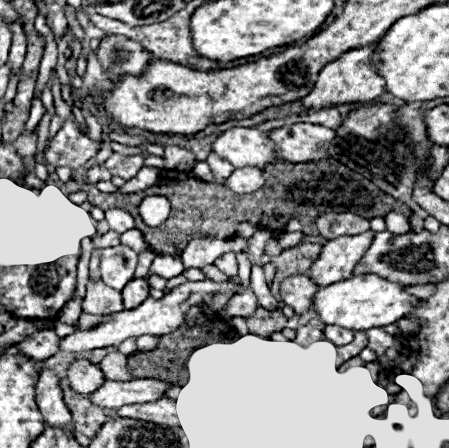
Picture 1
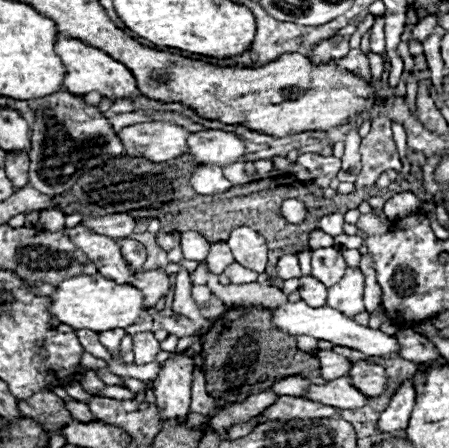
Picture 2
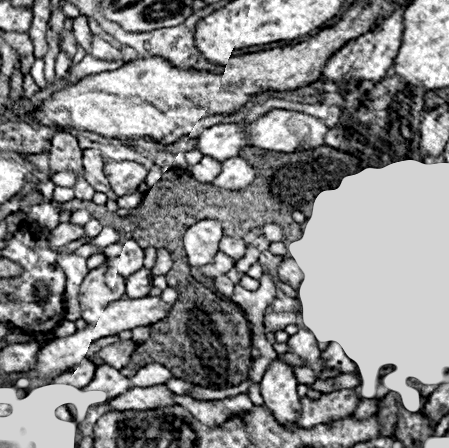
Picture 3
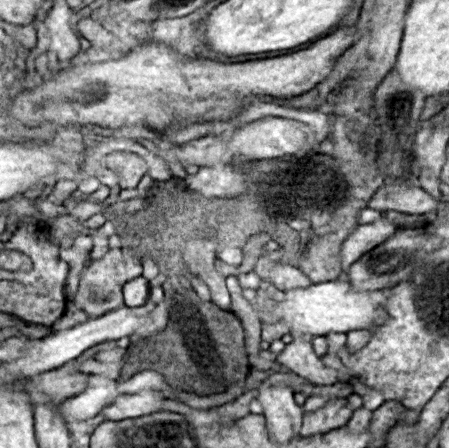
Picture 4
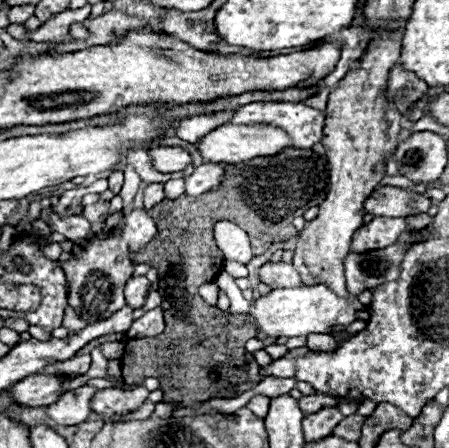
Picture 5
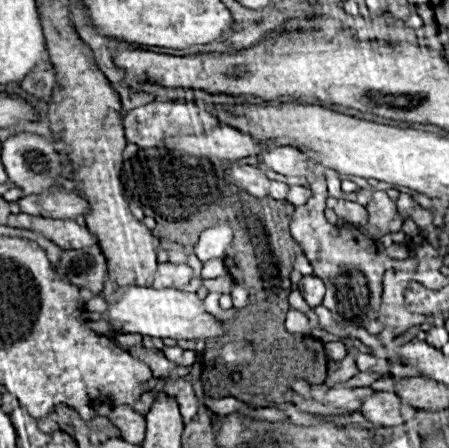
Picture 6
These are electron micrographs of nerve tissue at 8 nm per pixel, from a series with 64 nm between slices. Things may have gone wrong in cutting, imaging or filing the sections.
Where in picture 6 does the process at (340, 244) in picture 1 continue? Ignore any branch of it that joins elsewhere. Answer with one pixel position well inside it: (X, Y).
(67, 235)

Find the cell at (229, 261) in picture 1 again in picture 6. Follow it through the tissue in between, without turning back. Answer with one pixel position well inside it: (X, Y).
(212, 242)

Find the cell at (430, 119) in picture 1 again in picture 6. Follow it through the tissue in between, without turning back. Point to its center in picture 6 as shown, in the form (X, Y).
(30, 162)

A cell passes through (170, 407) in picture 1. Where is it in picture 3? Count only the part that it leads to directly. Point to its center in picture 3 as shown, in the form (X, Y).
(157, 397)

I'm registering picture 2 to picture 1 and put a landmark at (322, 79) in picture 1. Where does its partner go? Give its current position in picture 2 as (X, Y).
(126, 79)

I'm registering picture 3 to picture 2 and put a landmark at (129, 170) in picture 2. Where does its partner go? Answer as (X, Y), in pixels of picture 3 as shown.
(322, 162)

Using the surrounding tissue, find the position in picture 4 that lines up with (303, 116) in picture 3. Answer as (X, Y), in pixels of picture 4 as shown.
(300, 124)

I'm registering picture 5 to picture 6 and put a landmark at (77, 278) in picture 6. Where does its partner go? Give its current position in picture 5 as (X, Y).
(371, 278)

